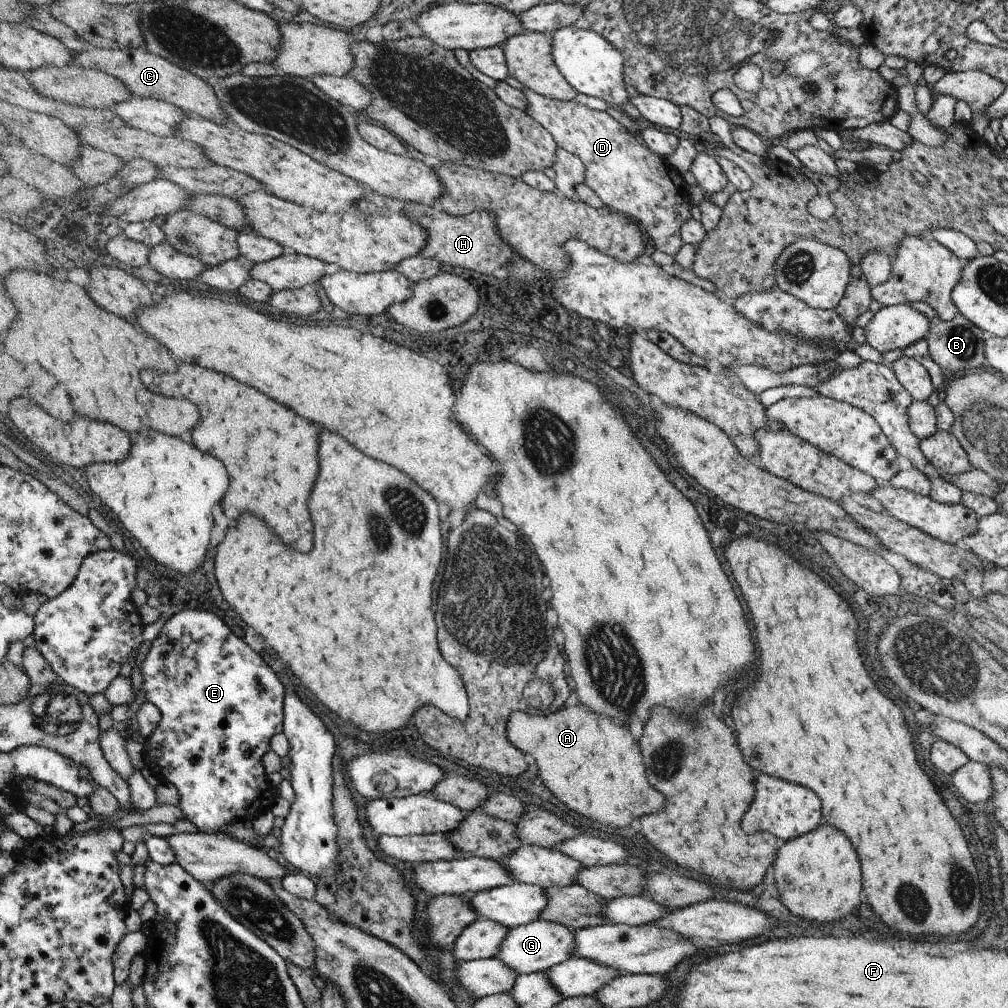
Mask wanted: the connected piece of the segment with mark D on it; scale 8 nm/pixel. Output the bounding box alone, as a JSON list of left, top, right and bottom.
[509,78,692,257]

